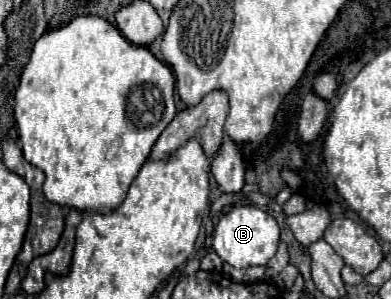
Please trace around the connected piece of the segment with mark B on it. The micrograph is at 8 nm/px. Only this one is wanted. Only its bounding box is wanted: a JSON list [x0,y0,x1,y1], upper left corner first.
[213,206,279,270]

